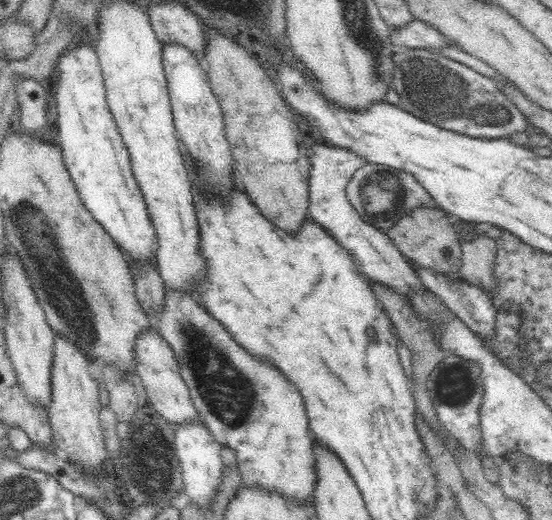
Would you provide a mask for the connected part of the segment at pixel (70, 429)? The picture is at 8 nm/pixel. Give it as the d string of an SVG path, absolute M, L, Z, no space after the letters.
M55 334L54 338L52 398L48 404L54 447L67 452L69 460L79 465L83 472L88 472L88 475L104 475L102 464L108 458L108 451L98 419L102 405L97 380L89 372L89 367L95 361L88 360L71 340L59 334Z

